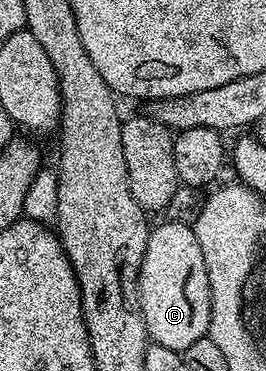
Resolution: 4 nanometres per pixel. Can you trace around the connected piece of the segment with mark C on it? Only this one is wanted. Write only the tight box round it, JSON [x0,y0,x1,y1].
[137,220,211,351]

